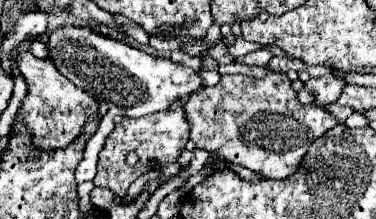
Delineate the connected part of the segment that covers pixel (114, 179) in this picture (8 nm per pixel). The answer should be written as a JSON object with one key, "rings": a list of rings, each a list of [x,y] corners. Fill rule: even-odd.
{"rings":[[[173,101],[173,105],[165,111],[157,111],[139,119],[127,119],[123,117],[121,123],[115,125],[115,129],[109,133],[103,151],[99,153],[99,163],[97,163],[97,177],[93,179],[97,185],[101,187],[109,187],[115,191],[115,195],[125,197],[127,187],[143,173],[149,171],[149,161],[155,159],[159,163],[159,167],[165,167],[167,163],[173,163],[185,143],[189,141],[189,121],[185,117],[185,109],[181,101]],[[129,151],[135,151],[139,155],[137,165],[127,165],[125,163],[125,155]]]}

